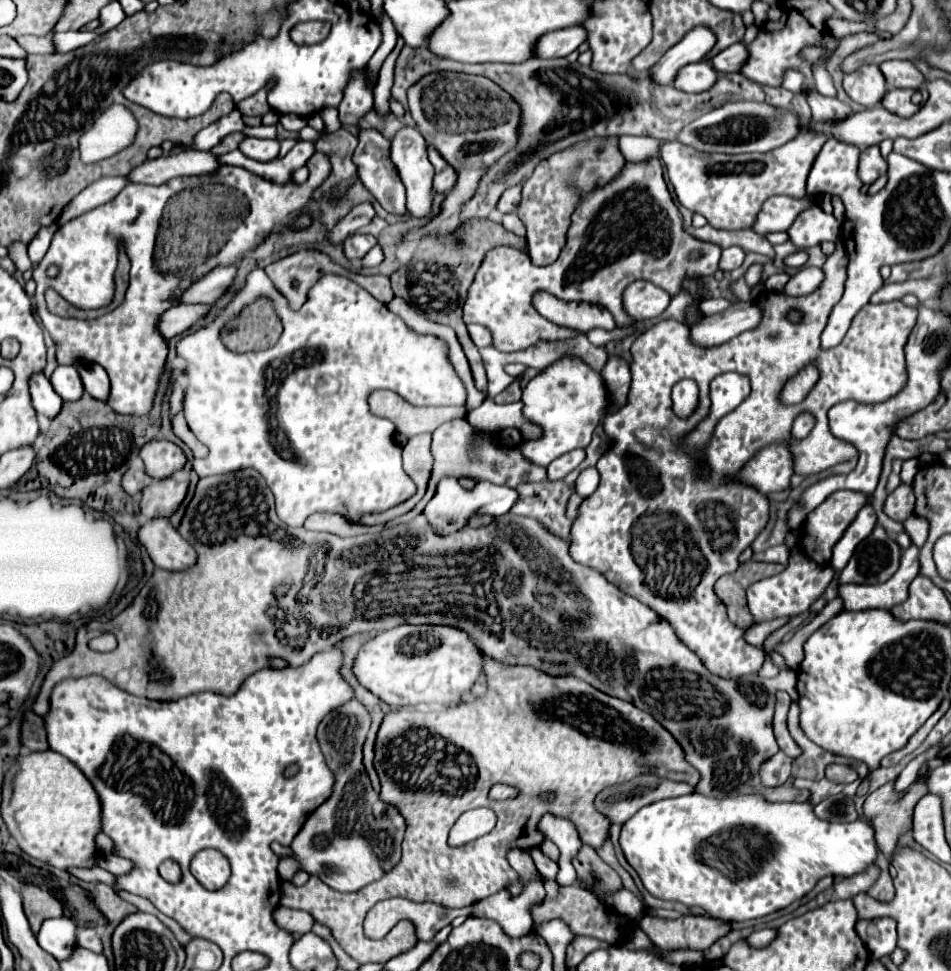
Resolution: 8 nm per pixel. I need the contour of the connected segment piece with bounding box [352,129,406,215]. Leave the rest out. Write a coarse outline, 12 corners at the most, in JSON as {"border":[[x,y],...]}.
{"border":[[363,131],[358,177],[388,213],[406,213],[406,191],[388,141]]}

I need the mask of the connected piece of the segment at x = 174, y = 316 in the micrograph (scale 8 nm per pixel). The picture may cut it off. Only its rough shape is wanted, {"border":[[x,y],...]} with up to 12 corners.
{"border":[[174,305],[160,315],[164,339],[202,321],[208,305]]}

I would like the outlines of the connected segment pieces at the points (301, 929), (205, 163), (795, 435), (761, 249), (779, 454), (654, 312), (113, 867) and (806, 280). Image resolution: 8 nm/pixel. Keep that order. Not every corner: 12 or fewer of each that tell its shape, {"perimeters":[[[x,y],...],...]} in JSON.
{"perimeters":[[[282,905],[274,909],[274,921],[296,935],[308,933],[312,915]],[[208,151],[148,159],[128,183],[162,185],[174,177],[206,175],[220,167]],[[800,415],[790,439],[804,439],[814,427],[810,415]],[[744,230],[742,238],[730,231],[730,246],[774,258],[774,247],[765,236]],[[788,443],[762,447],[736,475],[760,493],[790,487]],[[648,281],[630,283],[624,311],[636,319],[658,317],[670,295]],[[96,855],[96,867],[114,875],[124,875],[132,869],[128,859],[118,855]],[[802,267],[790,277],[784,293],[808,295],[824,273],[818,267]]]}

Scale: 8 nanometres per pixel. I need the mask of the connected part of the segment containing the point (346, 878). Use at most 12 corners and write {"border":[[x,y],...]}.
{"border":[[356,699],[316,737],[332,795],[280,859],[358,891],[400,861],[404,819],[362,769],[370,715]]}

